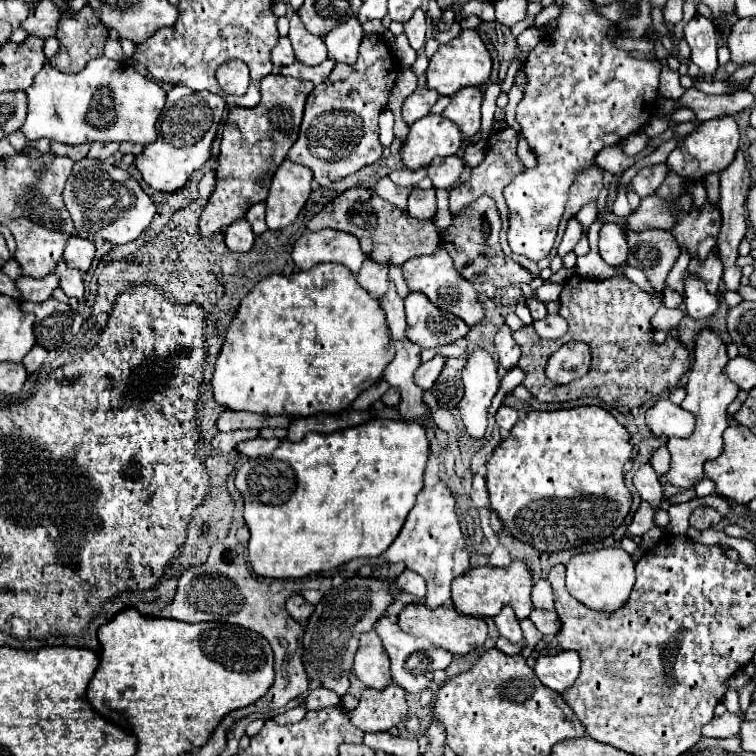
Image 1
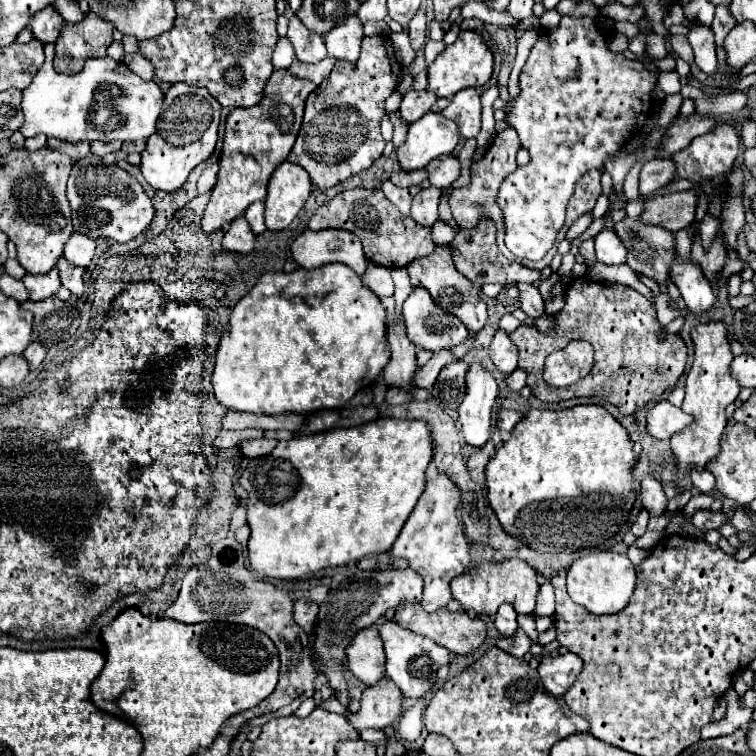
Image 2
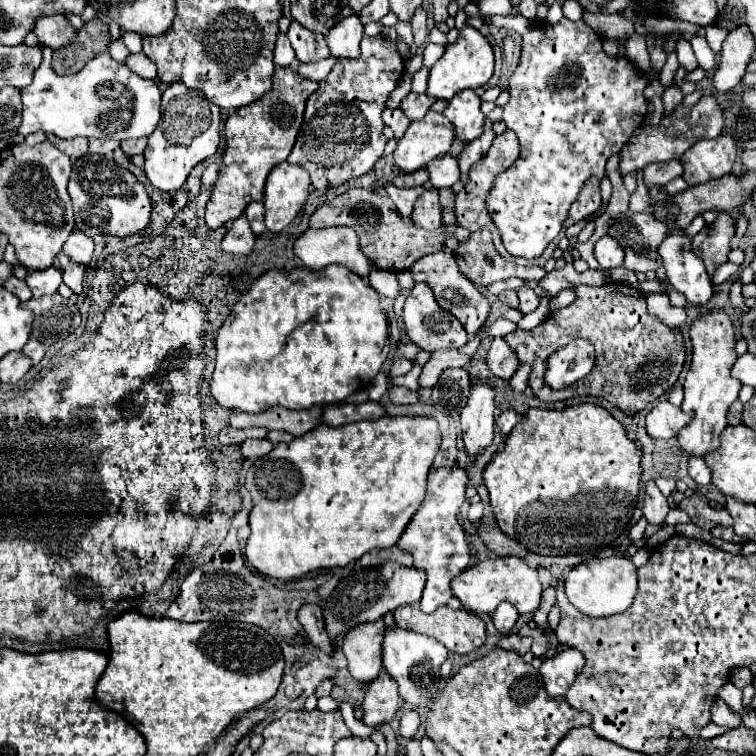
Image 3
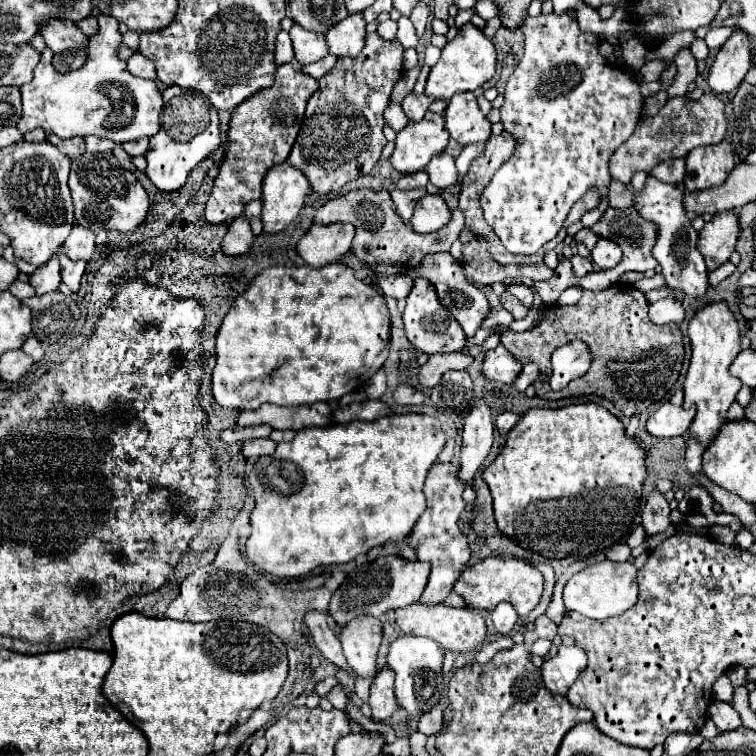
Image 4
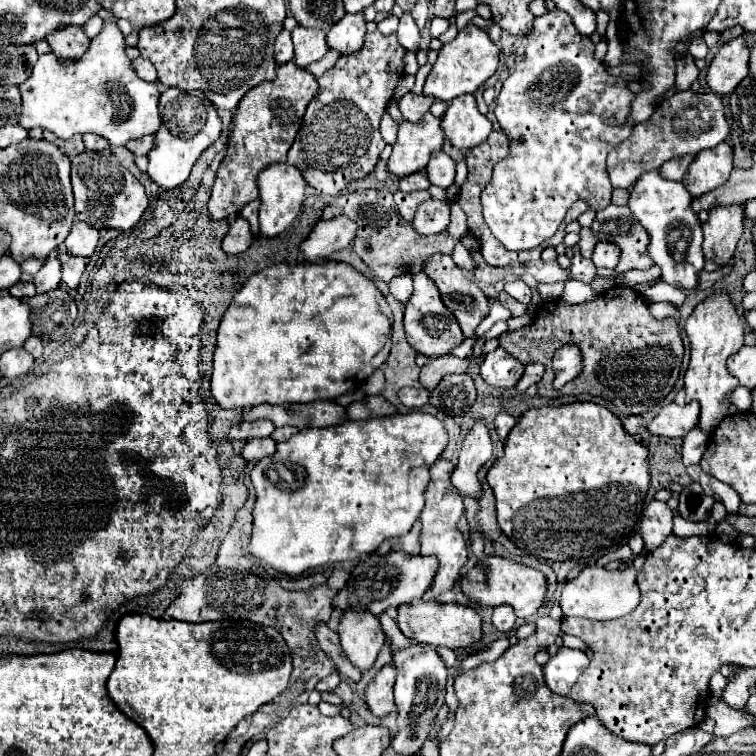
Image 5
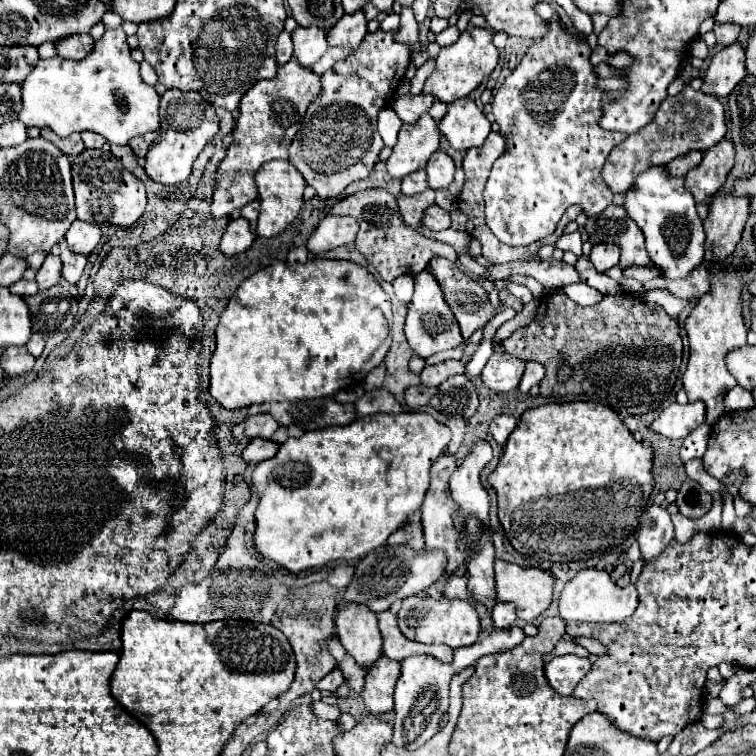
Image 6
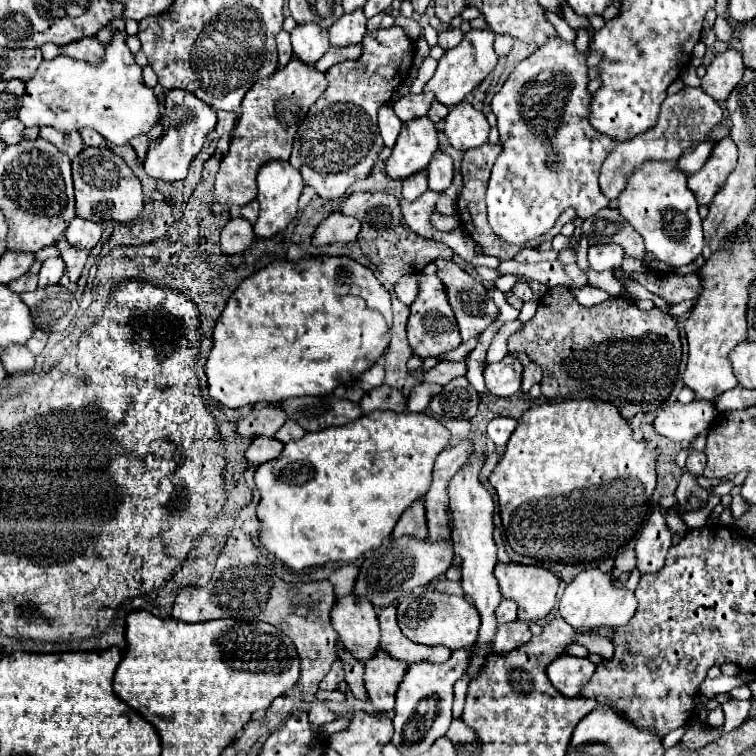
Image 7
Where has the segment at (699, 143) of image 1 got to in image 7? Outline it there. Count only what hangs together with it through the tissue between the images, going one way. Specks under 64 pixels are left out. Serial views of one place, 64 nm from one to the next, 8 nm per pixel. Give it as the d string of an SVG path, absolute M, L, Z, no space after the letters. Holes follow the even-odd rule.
M730 138L720 140L708 162L702 166L700 172L688 178L688 188L694 192L698 204L710 204L712 196L724 186L724 180L734 170L738 160L738 148Z

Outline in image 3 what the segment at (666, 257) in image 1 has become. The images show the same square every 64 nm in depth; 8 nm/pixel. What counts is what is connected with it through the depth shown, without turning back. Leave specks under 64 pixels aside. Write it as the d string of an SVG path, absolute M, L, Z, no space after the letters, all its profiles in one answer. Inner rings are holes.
M632 210L618 214L618 218L608 228L608 236L618 240L626 252L622 266L632 272L648 272L662 266L656 248L666 238L666 234L666 224L656 220L650 212Z

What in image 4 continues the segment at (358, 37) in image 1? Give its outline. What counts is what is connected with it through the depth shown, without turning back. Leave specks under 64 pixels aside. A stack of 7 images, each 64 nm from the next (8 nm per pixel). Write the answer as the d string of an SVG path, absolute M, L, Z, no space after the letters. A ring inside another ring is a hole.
M350 14L326 34L330 54L334 56L358 56L364 48L366 22L362 14Z

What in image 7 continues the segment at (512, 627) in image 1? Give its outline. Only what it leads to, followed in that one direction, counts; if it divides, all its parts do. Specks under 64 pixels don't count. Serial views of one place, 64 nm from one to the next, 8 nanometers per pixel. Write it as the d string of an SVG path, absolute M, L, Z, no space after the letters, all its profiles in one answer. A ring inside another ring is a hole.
M504 598L504 600L500 602L498 610L496 610L498 624L506 624L506 622L512 622L512 620L516 620L516 618L518 618L518 616L516 616L516 612L518 612L518 604L516 604L514 600L508 600L508 598Z

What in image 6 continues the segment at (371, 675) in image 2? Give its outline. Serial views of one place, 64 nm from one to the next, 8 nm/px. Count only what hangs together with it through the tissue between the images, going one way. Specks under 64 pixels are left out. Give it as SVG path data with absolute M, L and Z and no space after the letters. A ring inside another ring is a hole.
M340 604L336 612L336 634L346 652L364 668L382 654L378 618L364 604Z

